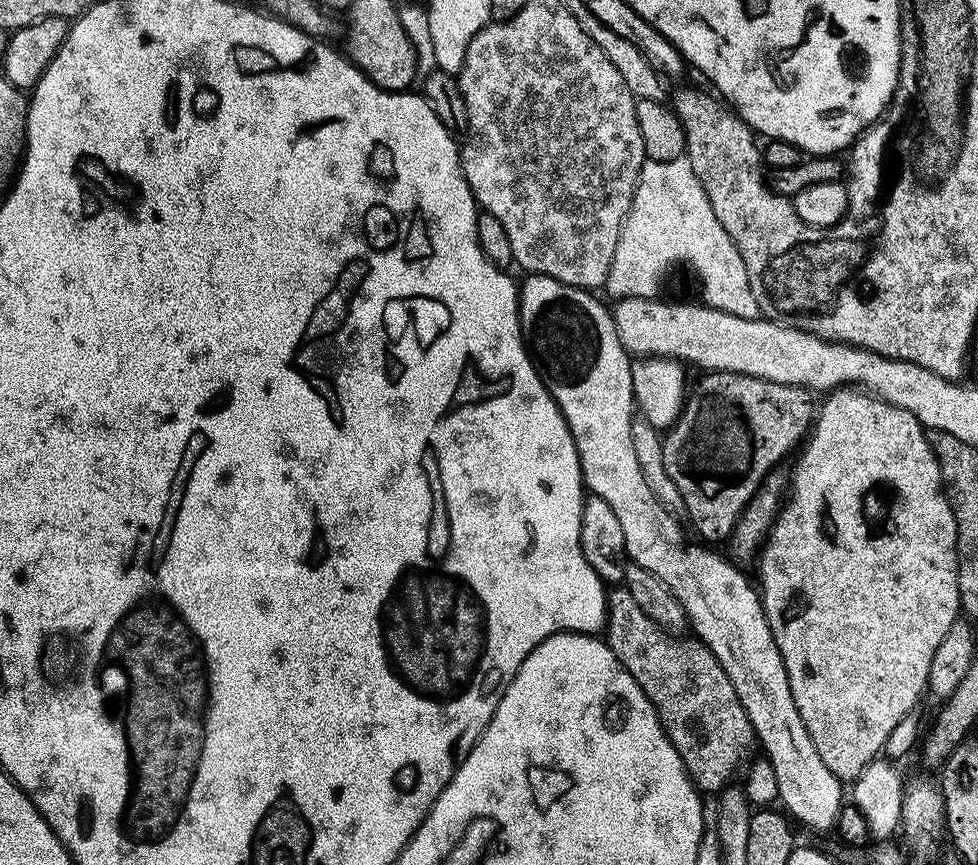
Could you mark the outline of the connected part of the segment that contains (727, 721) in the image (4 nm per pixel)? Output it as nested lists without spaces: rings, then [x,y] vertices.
[[[623,586],[608,592],[608,648],[654,706],[662,730],[678,750],[692,783],[701,793],[719,794],[733,783],[732,775],[749,763],[758,741],[718,658],[700,640],[680,638],[653,622]]]

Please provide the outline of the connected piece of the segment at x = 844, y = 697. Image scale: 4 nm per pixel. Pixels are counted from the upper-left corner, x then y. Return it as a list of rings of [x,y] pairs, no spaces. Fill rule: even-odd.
[[[841,386],[829,391],[825,396],[828,397],[825,398],[824,405],[821,408],[819,405],[818,411],[814,416],[814,423],[810,429],[810,435],[803,445],[803,448],[805,447],[804,453],[801,454],[800,461],[797,462],[792,476],[790,472],[790,495],[787,497],[786,503],[781,507],[780,511],[777,512],[776,520],[773,522],[771,528],[768,529],[767,537],[758,553],[758,565],[760,564],[758,591],[760,601],[764,604],[764,613],[768,619],[768,625],[774,634],[774,642],[778,646],[778,650],[782,654],[782,662],[786,666],[786,674],[790,682],[790,694],[794,694],[794,706],[798,706],[798,714],[802,714],[802,722],[806,726],[810,738],[814,738],[814,746],[822,757],[822,762],[826,762],[830,774],[834,774],[842,782],[854,782],[860,777],[862,770],[866,768],[868,763],[877,759],[884,752],[884,743],[890,738],[890,730],[894,730],[894,726],[898,726],[898,722],[902,722],[902,718],[913,715],[917,711],[915,709],[916,703],[919,702],[920,695],[925,695],[928,687],[930,662],[934,662],[934,650],[938,650],[938,645],[942,642],[942,638],[946,638],[946,630],[950,630],[952,623],[961,615],[959,588],[956,581],[956,523],[954,522],[954,514],[952,513],[950,502],[947,496],[944,495],[944,485],[940,483],[940,467],[936,461],[935,454],[932,452],[932,447],[928,445],[926,429],[924,425],[918,422],[918,418],[914,418],[914,414],[910,414],[893,404],[887,404],[879,396],[869,394],[867,391],[861,390],[856,386]]]

